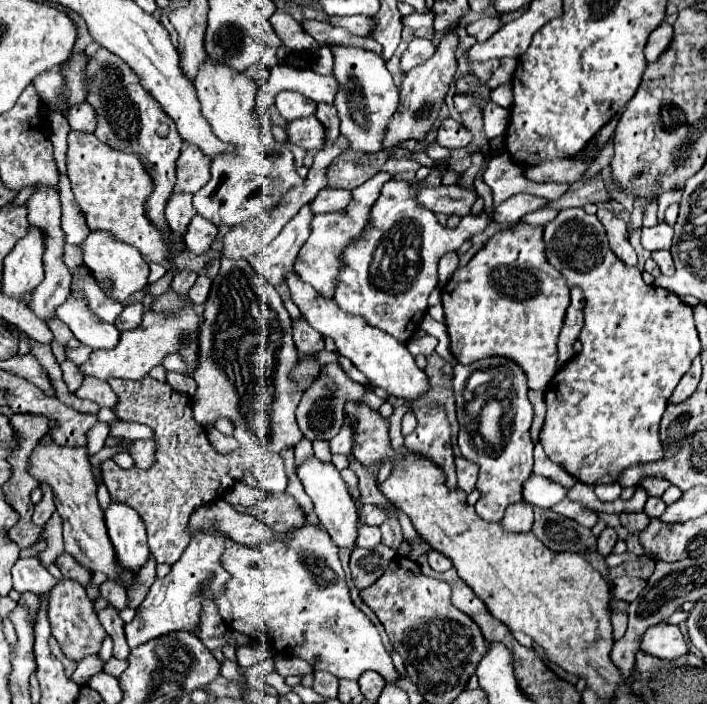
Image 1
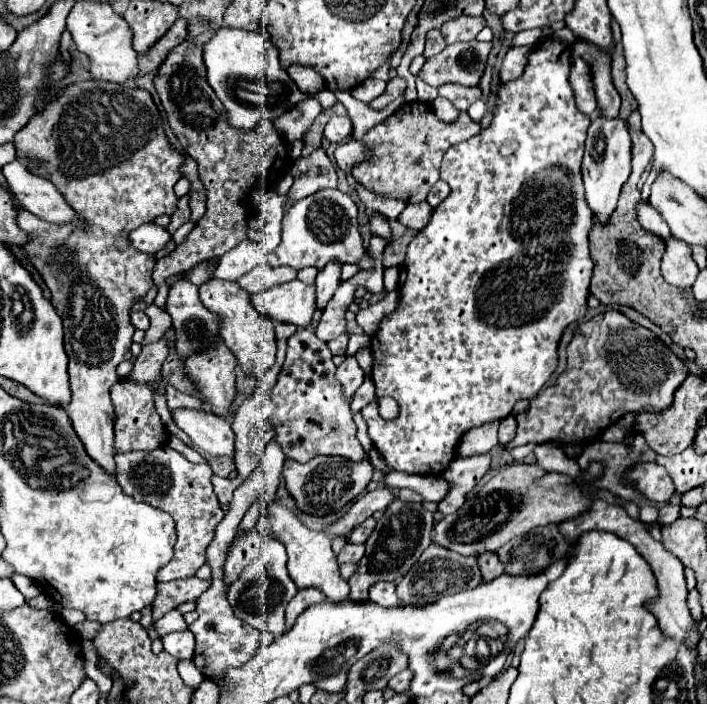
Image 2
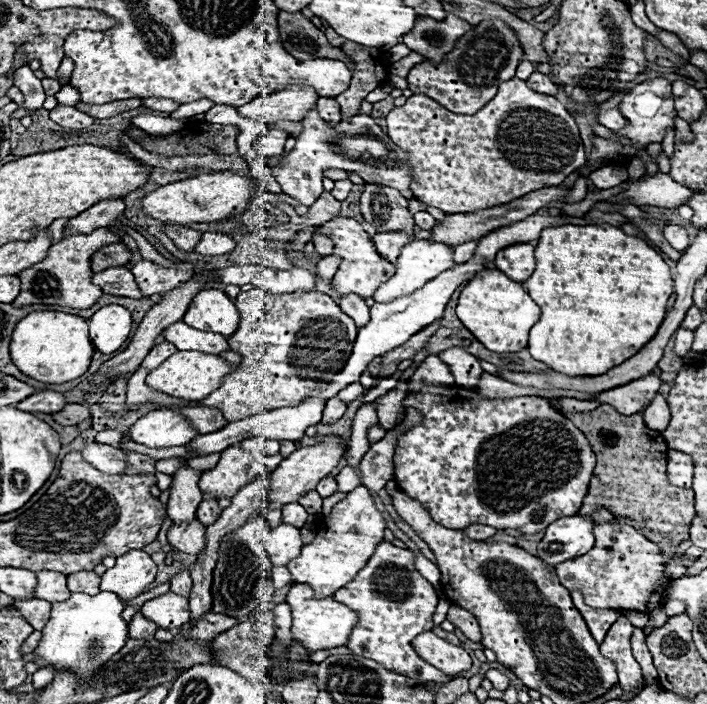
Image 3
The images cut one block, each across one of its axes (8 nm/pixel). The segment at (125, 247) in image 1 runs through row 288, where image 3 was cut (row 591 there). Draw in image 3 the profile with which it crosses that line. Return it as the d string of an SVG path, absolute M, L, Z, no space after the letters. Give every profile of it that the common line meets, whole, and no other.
M130 550L116 558L116 566L106 570L100 582L100 590L114 592L122 600L130 600L144 592L144 588L156 578L156 564L144 550Z

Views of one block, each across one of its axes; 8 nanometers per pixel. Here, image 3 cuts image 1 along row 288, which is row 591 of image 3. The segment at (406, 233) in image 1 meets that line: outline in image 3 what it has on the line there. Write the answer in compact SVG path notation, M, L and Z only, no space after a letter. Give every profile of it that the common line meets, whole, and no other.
M380 542L366 566L356 574L352 582L338 588L334 598L358 612L360 624L352 630L348 648L356 656L372 658L394 672L402 672L418 682L448 682L450 678L438 672L434 666L422 662L414 652L414 636L432 630L432 616L438 604L438 596L432 584L414 568L414 556L410 550L398 548L390 542Z

